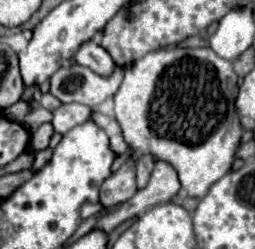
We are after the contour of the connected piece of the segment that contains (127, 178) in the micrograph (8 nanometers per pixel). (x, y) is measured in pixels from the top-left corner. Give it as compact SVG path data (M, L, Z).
M128 159L116 173L104 179L100 185L100 203L104 209L116 207L128 199L134 197L136 193L136 163L134 159Z

